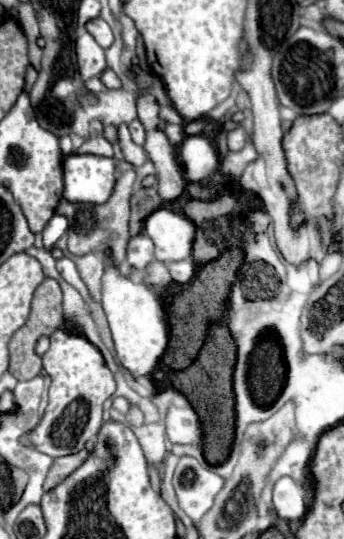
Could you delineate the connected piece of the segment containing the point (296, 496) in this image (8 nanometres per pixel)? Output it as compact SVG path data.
M280 478L274 484L274 508L284 520L302 520L308 512L306 492L292 478Z

